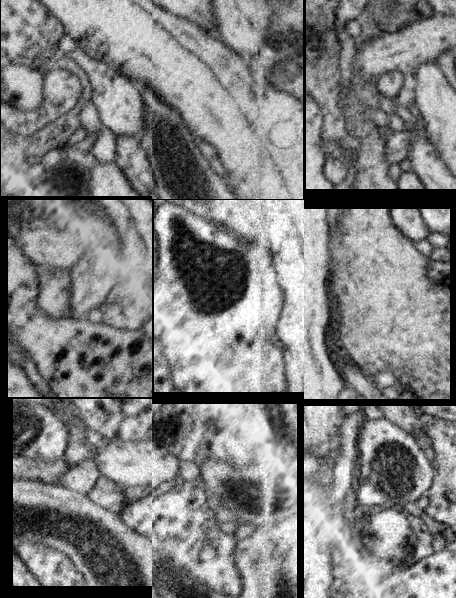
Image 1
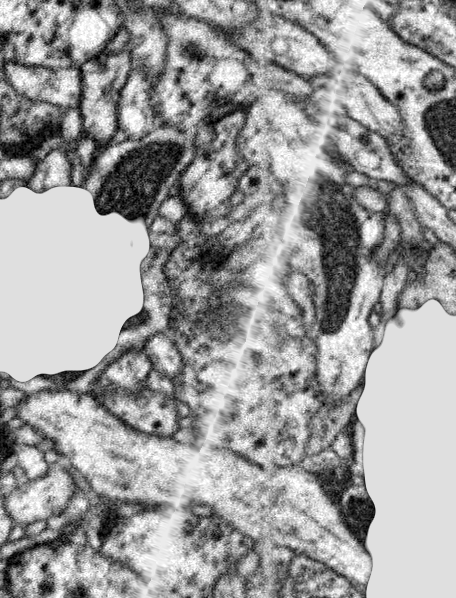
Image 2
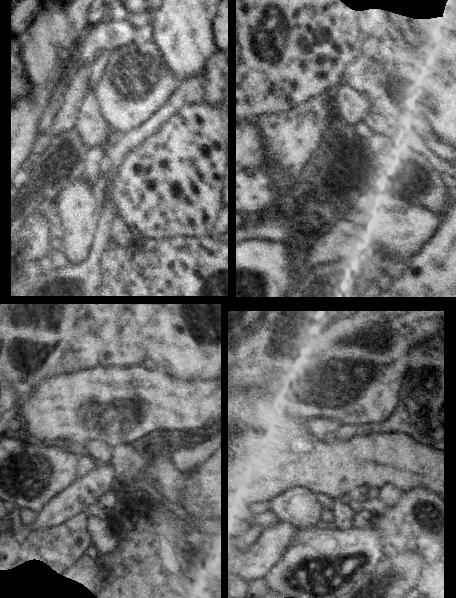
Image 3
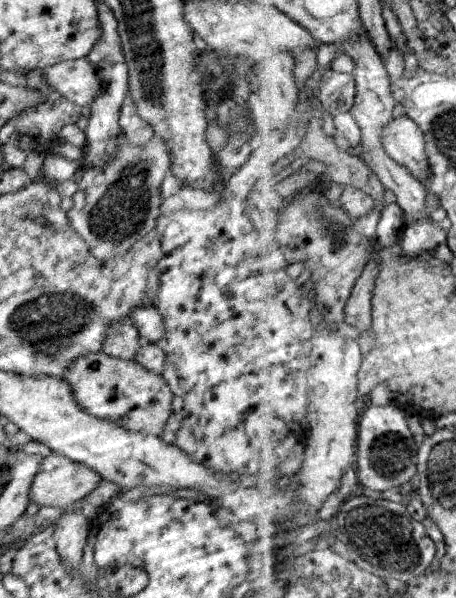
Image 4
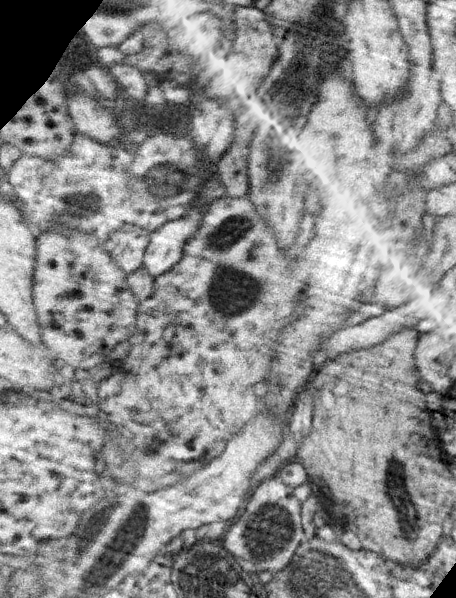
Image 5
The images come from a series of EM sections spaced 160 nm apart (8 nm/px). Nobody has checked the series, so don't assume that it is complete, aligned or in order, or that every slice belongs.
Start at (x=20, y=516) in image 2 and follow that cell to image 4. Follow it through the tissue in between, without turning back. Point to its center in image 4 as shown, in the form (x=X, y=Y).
(x=59, y=482)

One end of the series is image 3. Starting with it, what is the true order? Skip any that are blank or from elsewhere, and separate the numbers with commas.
3, 1, 5, 4, 2

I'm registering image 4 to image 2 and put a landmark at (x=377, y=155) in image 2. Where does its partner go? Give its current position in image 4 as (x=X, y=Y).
(x=374, y=162)

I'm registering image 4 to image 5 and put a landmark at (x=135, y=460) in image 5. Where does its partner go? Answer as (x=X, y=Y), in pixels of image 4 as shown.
(x=245, y=482)

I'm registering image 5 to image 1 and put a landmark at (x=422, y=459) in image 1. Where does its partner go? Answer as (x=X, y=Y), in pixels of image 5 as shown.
(x=296, y=552)

